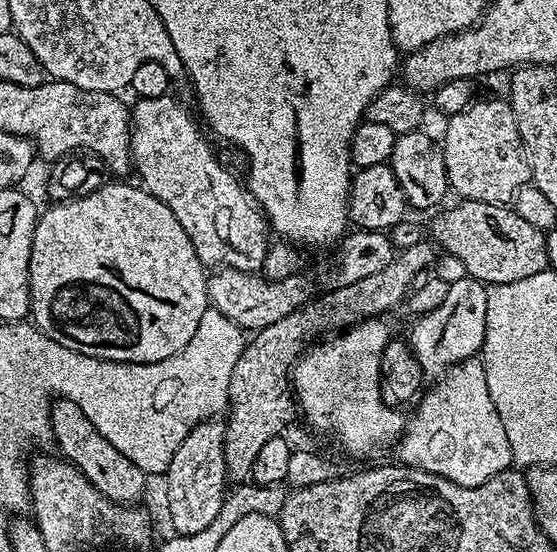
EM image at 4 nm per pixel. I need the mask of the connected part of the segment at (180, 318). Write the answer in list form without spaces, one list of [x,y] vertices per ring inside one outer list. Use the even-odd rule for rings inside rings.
[[[107,183],[101,185],[83,197],[74,197],[71,201],[59,201],[51,204],[50,210],[43,212],[38,218],[38,226],[32,239],[32,255],[30,256],[30,311],[33,324],[37,325],[44,335],[56,343],[64,343],[72,351],[80,351],[89,357],[104,359],[105,361],[127,361],[143,365],[156,363],[176,355],[196,335],[196,327],[200,327],[200,319],[204,319],[204,311],[208,307],[206,295],[207,270],[202,260],[196,255],[184,227],[180,227],[176,215],[168,211],[160,199],[156,199],[148,190],[134,185],[114,185]]]

